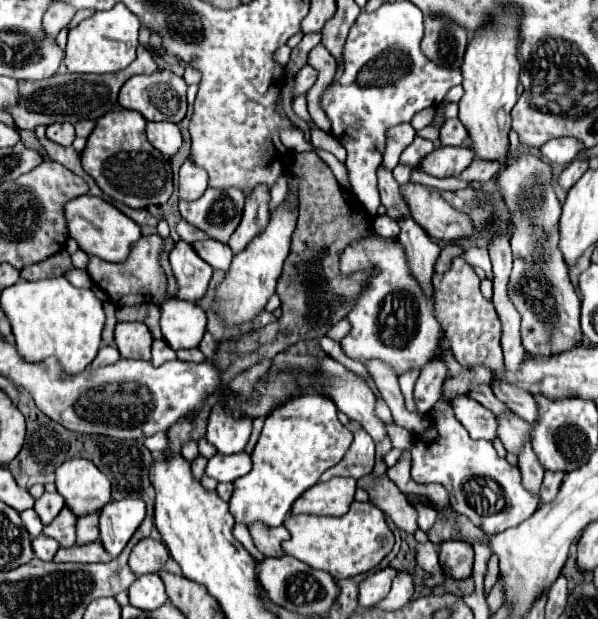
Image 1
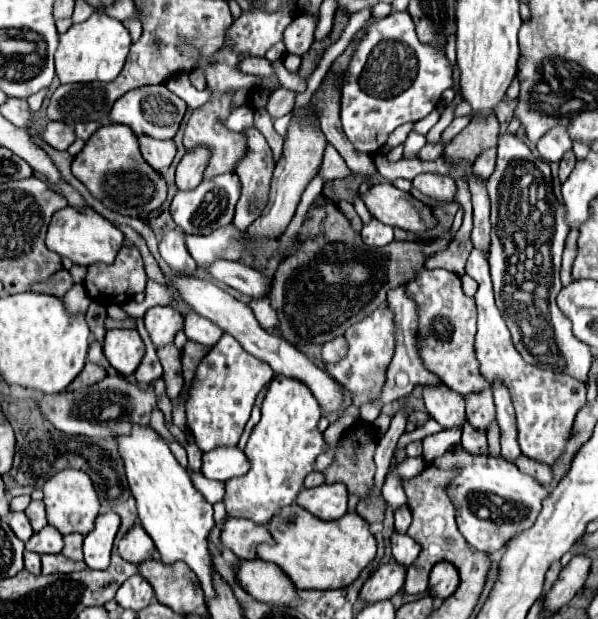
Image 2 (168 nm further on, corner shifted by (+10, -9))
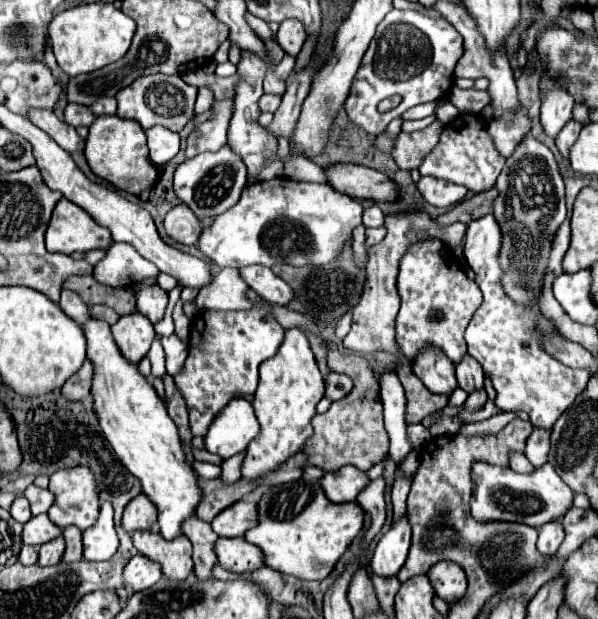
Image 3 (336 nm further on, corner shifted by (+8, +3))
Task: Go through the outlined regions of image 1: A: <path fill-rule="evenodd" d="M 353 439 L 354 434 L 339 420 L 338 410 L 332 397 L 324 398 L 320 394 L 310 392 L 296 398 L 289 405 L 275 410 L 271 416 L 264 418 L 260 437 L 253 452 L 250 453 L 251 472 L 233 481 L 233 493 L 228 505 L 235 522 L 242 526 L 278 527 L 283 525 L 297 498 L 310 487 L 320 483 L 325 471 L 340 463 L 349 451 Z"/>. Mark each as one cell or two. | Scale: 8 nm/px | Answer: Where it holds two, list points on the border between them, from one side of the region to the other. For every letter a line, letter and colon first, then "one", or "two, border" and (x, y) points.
A: one

